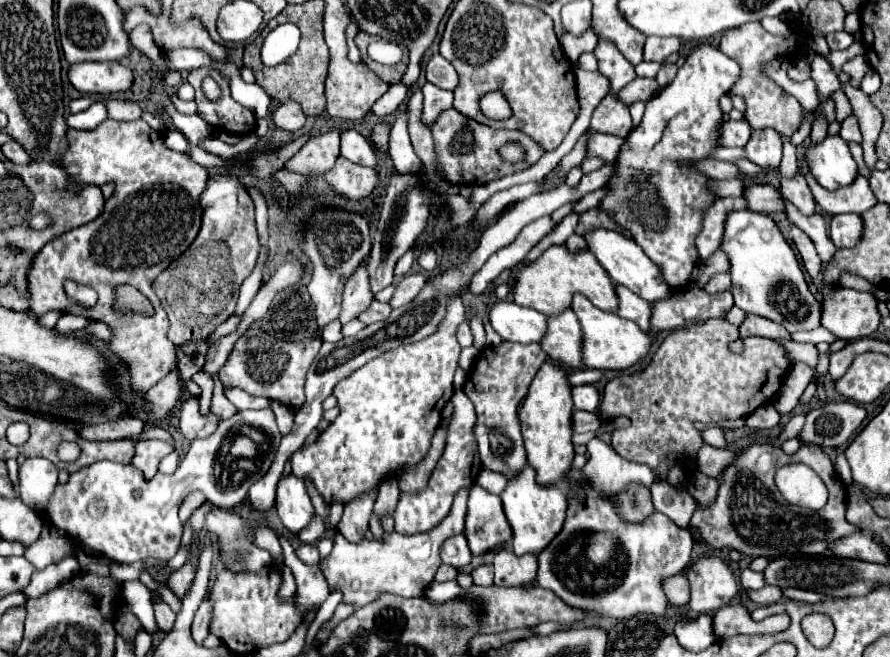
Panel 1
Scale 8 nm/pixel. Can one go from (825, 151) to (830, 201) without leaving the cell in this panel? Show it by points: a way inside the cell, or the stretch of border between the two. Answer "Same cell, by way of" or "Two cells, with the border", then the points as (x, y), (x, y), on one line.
Two cells, with the border (807, 170), (811, 171), (820, 186), (832, 192), (841, 191), (846, 186), (850, 186), (859, 175)

